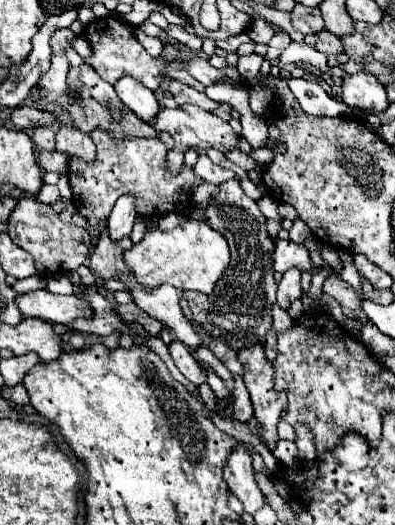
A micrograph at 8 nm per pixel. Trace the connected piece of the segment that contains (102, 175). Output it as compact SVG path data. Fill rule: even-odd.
M95 129L91 133L97 155L93 161L85 161L81 157L69 159L69 183L73 191L73 203L77 211L87 217L91 225L107 219L115 201L125 195L133 193L137 197L137 213L145 219L159 219L161 215L175 209L181 213L187 203L191 189L201 183L201 179L191 171L191 167L183 169L179 175L171 175L165 169L165 153L167 147L161 139L141 139L141 137L121 137L115 139L105 129Z

